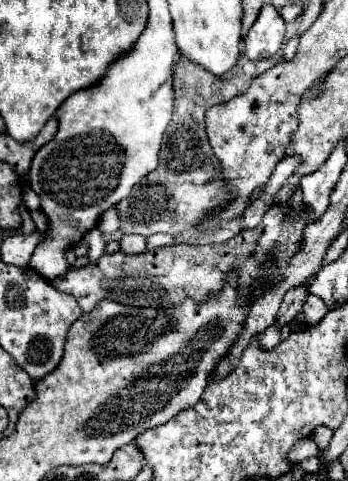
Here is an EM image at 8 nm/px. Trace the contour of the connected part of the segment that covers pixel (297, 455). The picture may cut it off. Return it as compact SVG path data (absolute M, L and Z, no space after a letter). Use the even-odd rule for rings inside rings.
M300 439L296 441L296 445L290 449L290 453L286 455L288 463L294 465L294 463L300 463L304 459L310 459L310 457L318 457L320 451L318 451L318 445L314 443L314 439Z

